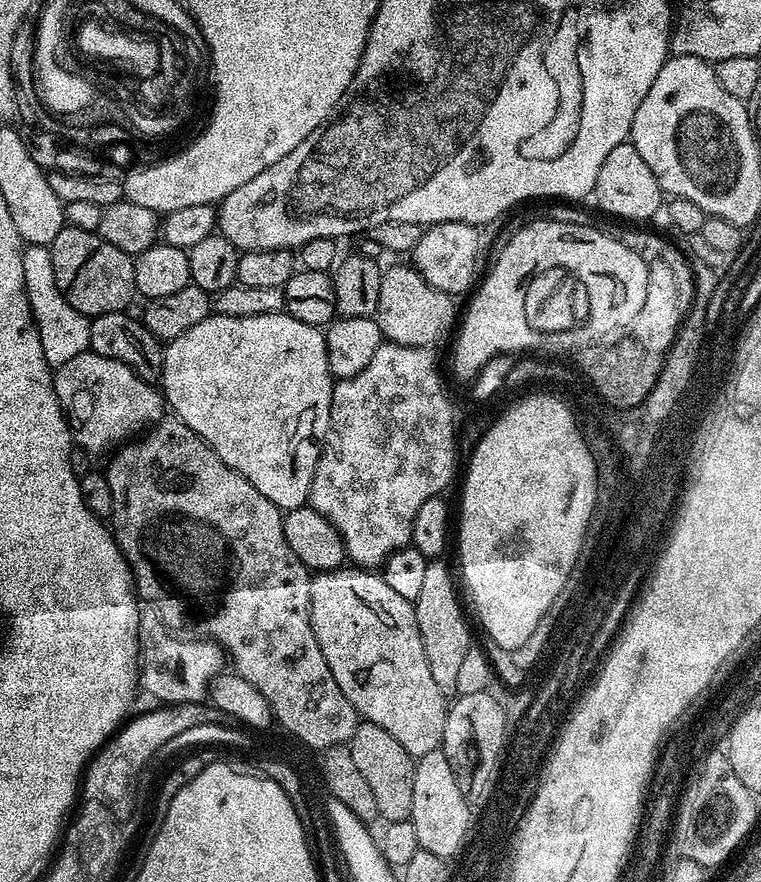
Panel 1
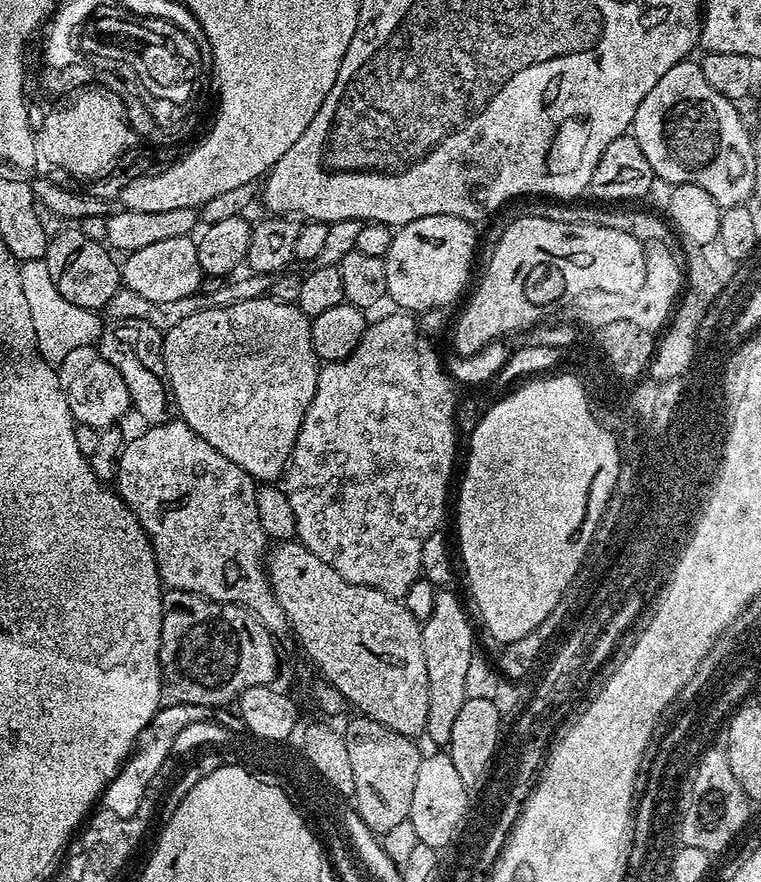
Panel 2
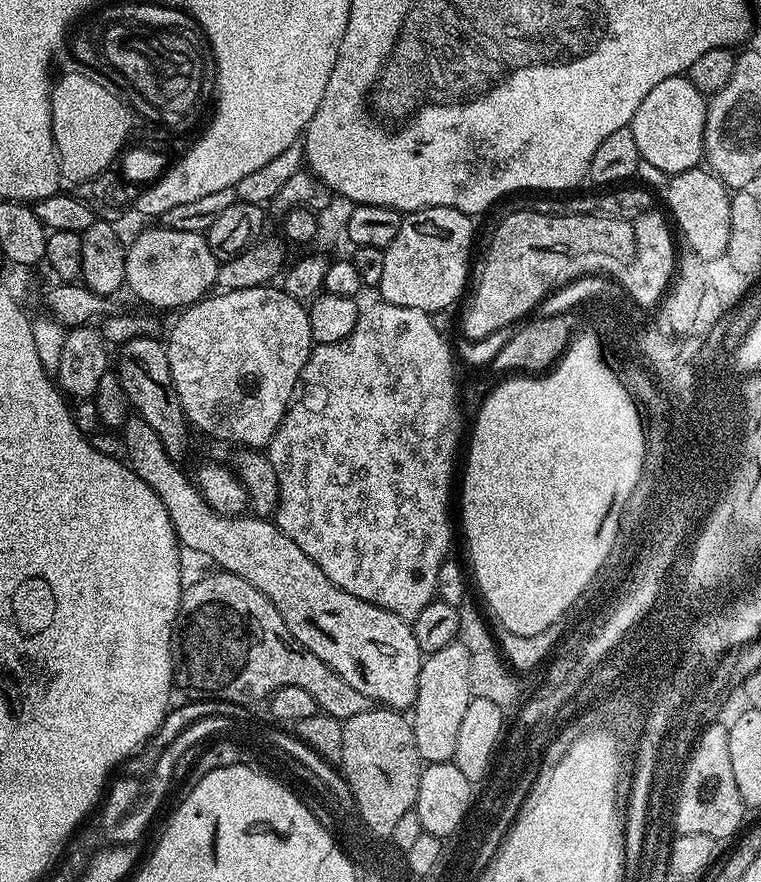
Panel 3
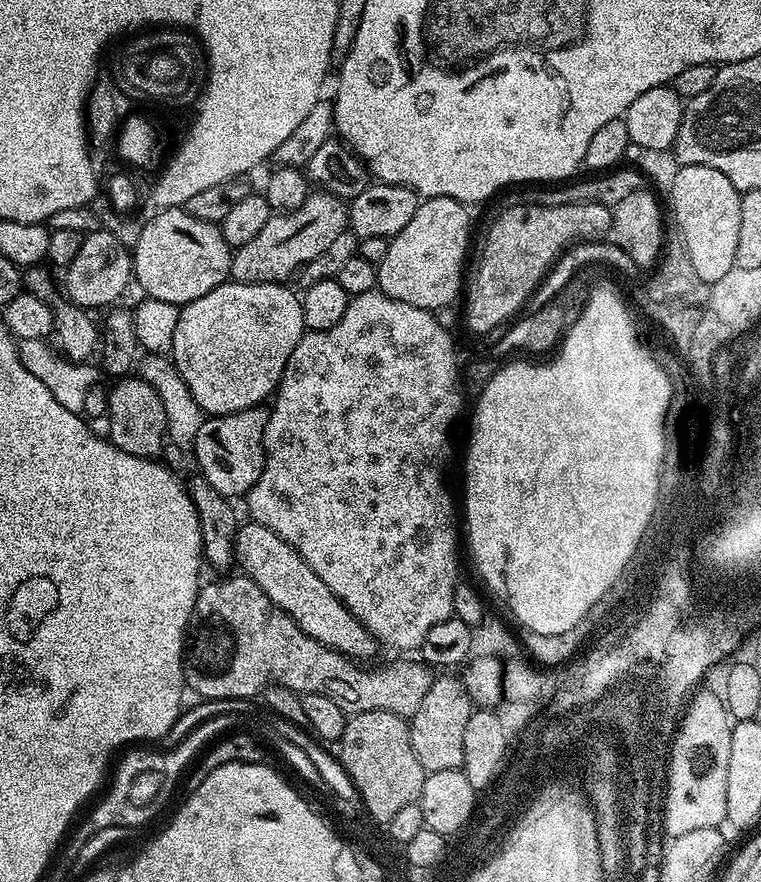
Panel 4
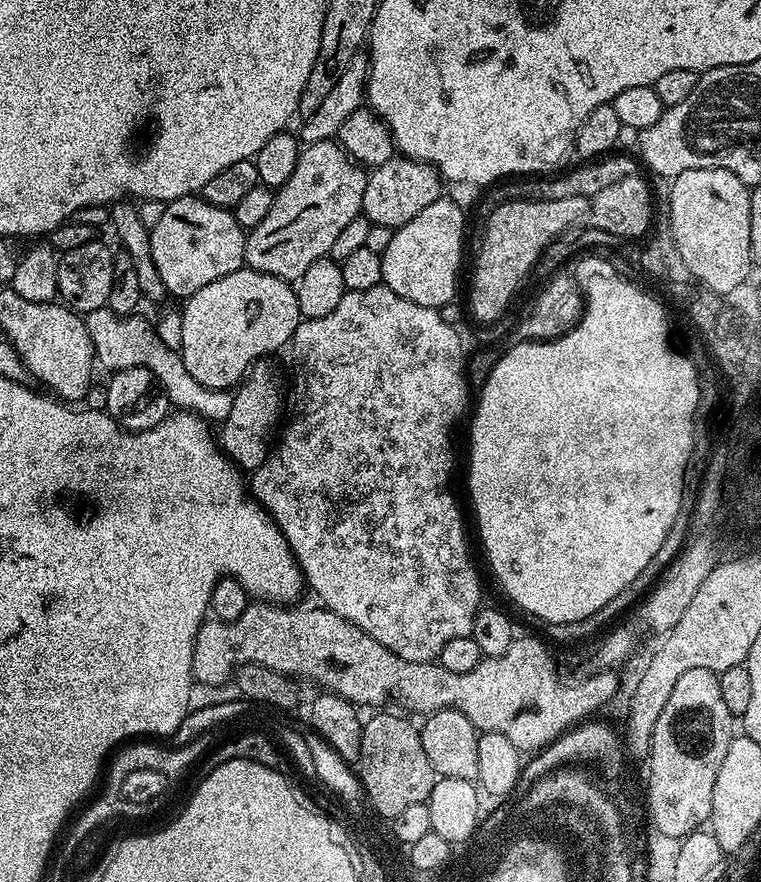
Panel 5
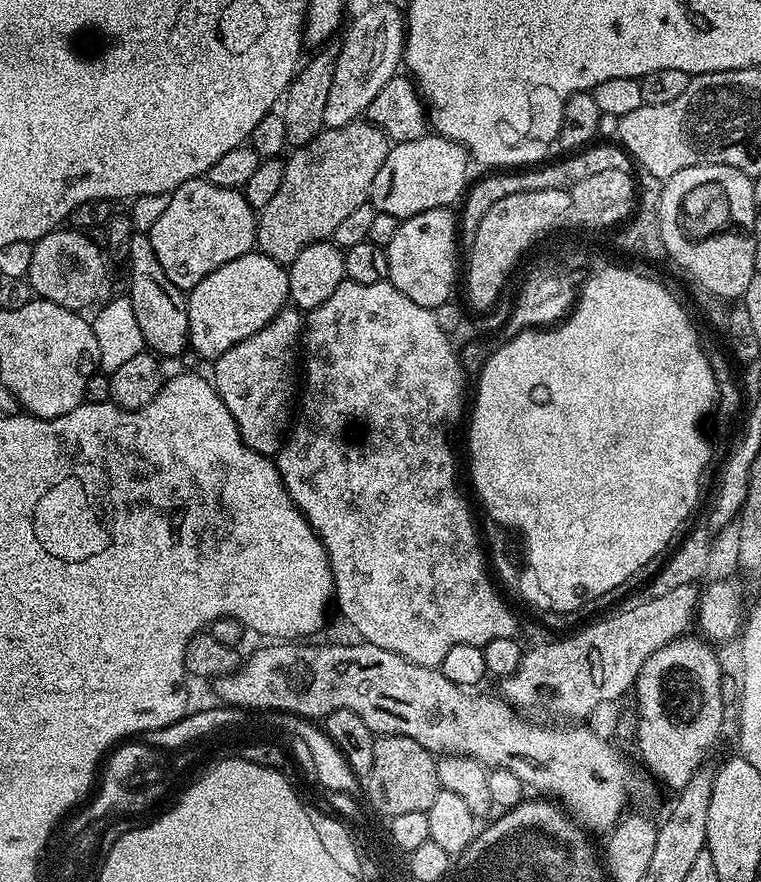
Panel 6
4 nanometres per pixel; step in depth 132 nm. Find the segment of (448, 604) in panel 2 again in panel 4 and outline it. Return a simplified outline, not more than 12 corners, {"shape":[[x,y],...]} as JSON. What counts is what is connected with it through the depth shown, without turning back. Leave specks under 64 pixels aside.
{"shape":[[433,679],[408,725],[425,773],[463,769],[474,705],[463,679]]}

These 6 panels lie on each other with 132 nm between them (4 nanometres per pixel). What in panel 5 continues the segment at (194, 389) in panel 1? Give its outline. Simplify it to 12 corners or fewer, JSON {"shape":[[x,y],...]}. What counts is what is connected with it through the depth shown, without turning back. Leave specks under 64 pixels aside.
{"shape":[[247,266],[180,312],[179,354],[235,389],[302,319],[289,281]]}

